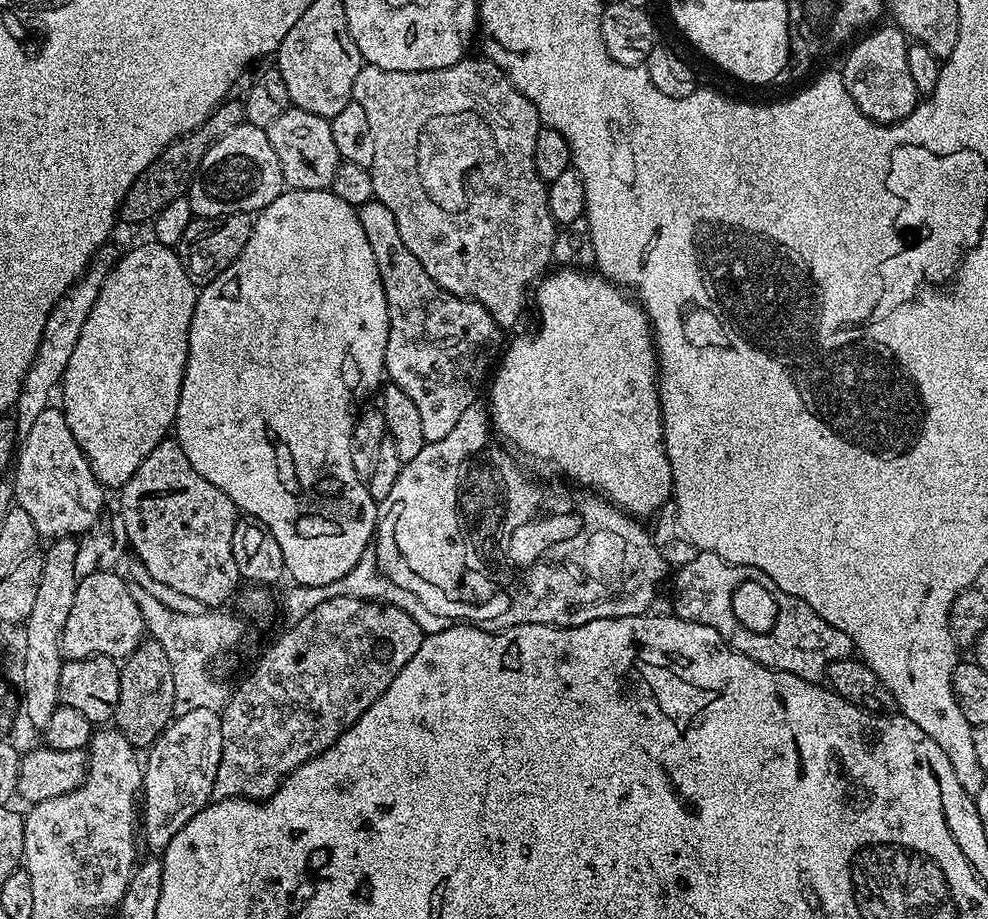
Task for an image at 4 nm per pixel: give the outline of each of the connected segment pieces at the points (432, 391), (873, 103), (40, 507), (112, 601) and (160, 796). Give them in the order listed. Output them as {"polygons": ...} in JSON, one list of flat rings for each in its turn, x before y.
{"polygons":[[[367,200,359,205,358,211,374,262,378,262,378,274,388,303,384,359,387,379,414,402,421,417,425,443,446,438,462,414,477,403,476,391,480,383,482,388,493,367,492,351,496,348,496,339,502,336,501,329,497,328,486,306,442,290,442,286,422,270,422,262,418,262,406,242,402,242,394,214,390,214,380,200]],[[877,27,872,30,877,32,869,31,861,35,851,45,853,48,849,50,848,57,844,60,844,68,842,67,844,85,850,98,854,98,858,110,866,114,866,118,870,118,875,124,893,124,909,116,918,103,914,78,911,77,906,63,909,43,899,28,887,27]],[[50,406,38,414,30,434,19,441,14,456,15,468,16,473,10,476,15,507,26,510,41,537,80,538,105,511,105,489,92,473,86,454,70,434,59,407]],[[116,570,79,577,70,616,66,618,64,632,60,635,60,654,64,660,108,656,120,662,139,647,145,639,146,629,128,585,129,581]],[[196,709,177,715,164,732,147,749,142,764,142,840,156,854,213,799,212,787,222,758,222,726,220,712]]]}

